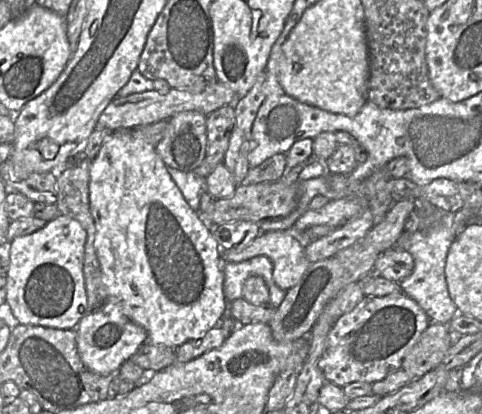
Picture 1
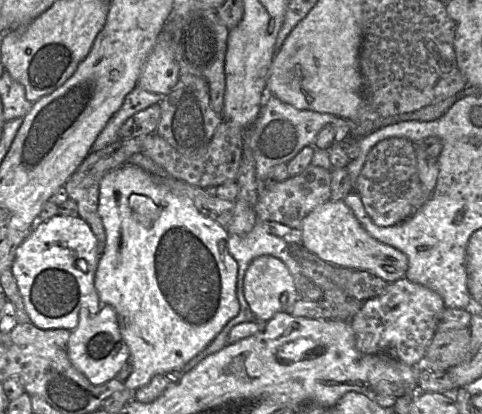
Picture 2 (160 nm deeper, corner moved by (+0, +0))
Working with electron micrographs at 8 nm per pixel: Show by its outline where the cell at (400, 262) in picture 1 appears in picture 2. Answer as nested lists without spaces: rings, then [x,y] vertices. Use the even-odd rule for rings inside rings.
[[[329,200],[302,221],[301,244],[321,260],[344,268],[367,271],[388,283],[406,278],[408,258],[400,250],[372,237],[342,200]]]

